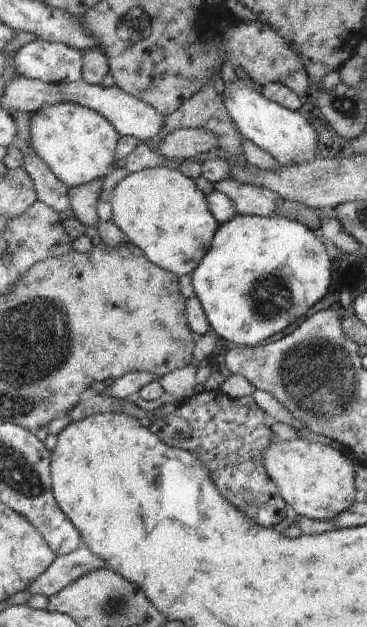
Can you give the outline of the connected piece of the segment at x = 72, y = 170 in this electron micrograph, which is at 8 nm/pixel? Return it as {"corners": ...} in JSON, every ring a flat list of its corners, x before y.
{"corners":[[55,102,51,106,43,106,31,113,31,118,29,118,29,146,31,146,31,150,39,156,39,160,43,160,43,163,47,164,58,180,69,186,69,189,94,182,95,178,103,179,107,174,113,172,119,138,115,128,99,112,75,102]]}

